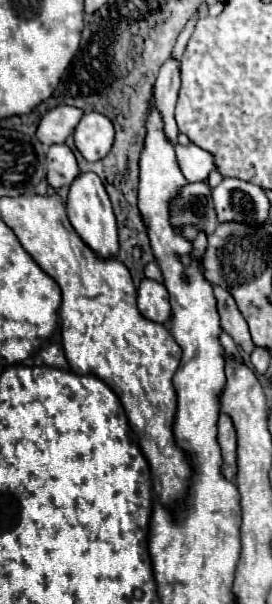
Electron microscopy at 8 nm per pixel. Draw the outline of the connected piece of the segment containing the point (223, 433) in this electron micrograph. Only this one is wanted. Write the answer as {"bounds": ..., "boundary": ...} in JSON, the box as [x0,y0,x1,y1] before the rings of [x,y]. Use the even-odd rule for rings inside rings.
{"bounds":[219,414,237,480],"boundary":[[[221,414],[219,418],[219,444],[223,452],[223,474],[227,480],[233,480],[237,474],[237,436],[227,414]]]}

